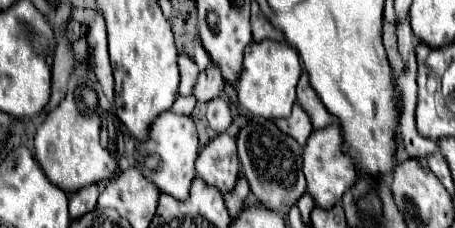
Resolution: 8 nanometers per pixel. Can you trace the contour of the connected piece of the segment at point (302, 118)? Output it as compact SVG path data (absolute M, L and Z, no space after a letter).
M295 104L291 116L289 116L285 122L287 122L285 132L287 132L291 138L295 138L295 140L299 142L299 146L305 146L305 142L307 142L311 130L313 130L313 126L311 126L309 116L301 110L301 106Z

